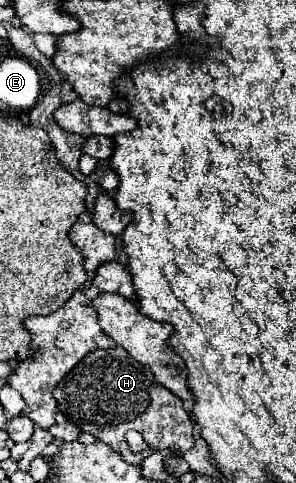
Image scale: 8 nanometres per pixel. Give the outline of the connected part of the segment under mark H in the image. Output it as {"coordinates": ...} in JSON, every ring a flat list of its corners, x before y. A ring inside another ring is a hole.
{"coordinates":[[120,346,110,350,96,348,94,352,86,354,62,378,52,396,56,398,60,412,72,424,114,448,114,452,118,452,128,464,142,464,144,458,160,450,174,450,184,454,194,446,192,422,182,408,182,400,158,384,154,374,132,360,130,354],[128,430,138,430,150,448,146,448,142,454,132,454,124,440]]}

